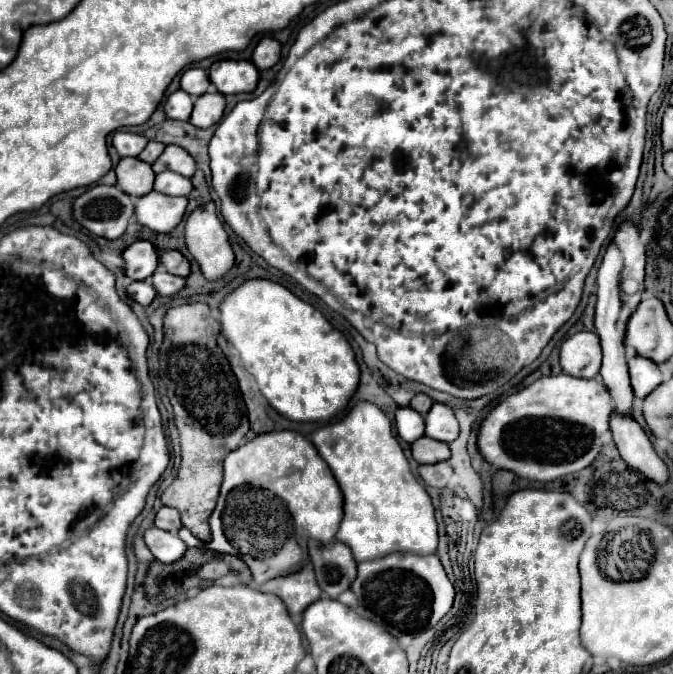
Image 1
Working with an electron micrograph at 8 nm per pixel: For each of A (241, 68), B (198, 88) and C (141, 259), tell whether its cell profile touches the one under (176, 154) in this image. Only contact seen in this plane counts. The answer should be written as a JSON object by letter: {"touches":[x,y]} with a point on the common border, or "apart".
{"A":"apart","B":"apart","C":"apart"}

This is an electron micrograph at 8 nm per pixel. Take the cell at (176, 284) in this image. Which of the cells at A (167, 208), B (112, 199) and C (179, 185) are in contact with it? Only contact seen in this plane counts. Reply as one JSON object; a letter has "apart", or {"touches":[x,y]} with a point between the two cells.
{"A":"apart","B":"apart","C":"apart"}

